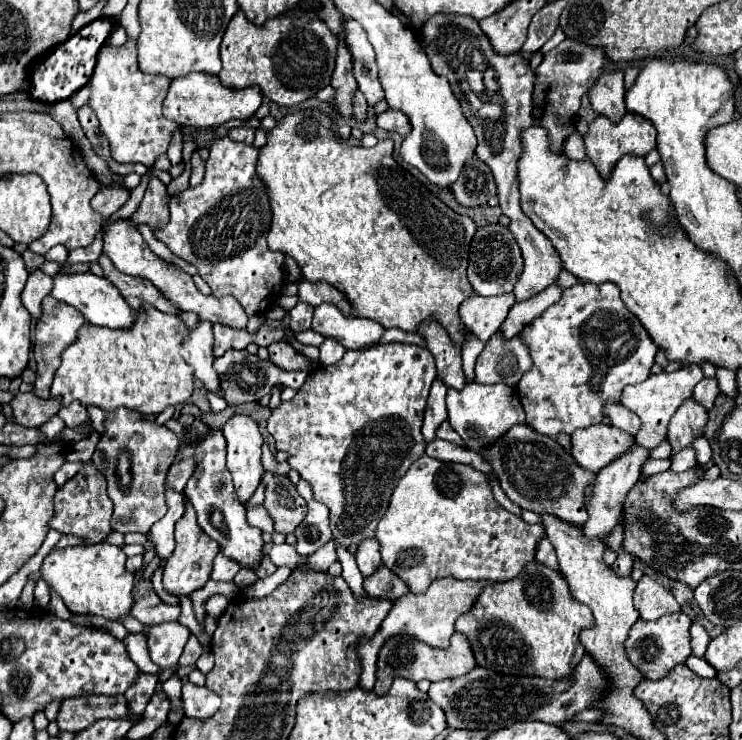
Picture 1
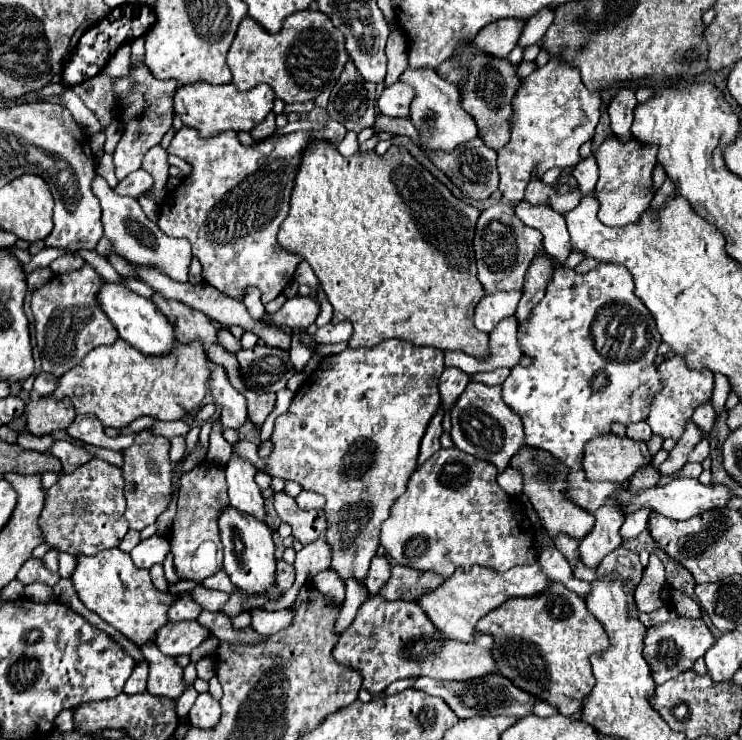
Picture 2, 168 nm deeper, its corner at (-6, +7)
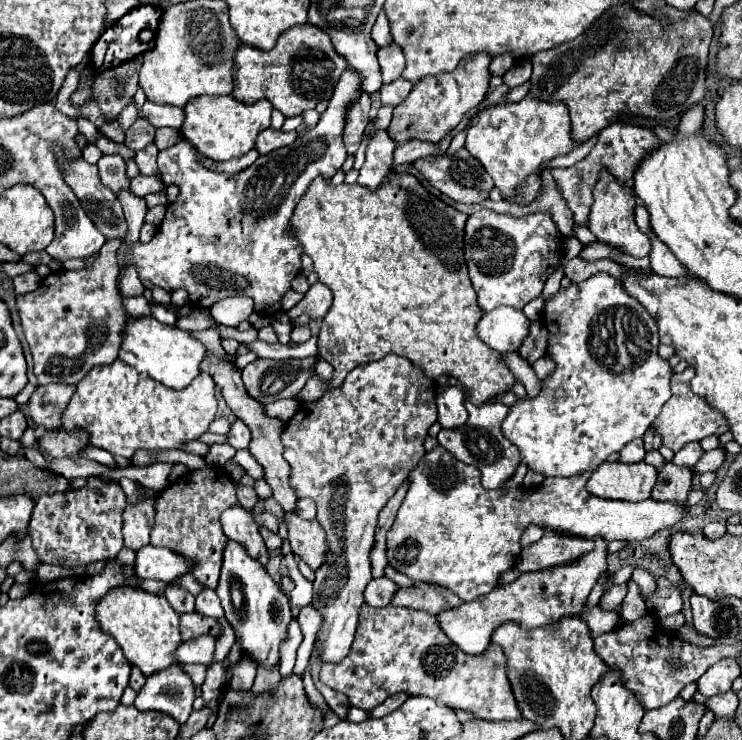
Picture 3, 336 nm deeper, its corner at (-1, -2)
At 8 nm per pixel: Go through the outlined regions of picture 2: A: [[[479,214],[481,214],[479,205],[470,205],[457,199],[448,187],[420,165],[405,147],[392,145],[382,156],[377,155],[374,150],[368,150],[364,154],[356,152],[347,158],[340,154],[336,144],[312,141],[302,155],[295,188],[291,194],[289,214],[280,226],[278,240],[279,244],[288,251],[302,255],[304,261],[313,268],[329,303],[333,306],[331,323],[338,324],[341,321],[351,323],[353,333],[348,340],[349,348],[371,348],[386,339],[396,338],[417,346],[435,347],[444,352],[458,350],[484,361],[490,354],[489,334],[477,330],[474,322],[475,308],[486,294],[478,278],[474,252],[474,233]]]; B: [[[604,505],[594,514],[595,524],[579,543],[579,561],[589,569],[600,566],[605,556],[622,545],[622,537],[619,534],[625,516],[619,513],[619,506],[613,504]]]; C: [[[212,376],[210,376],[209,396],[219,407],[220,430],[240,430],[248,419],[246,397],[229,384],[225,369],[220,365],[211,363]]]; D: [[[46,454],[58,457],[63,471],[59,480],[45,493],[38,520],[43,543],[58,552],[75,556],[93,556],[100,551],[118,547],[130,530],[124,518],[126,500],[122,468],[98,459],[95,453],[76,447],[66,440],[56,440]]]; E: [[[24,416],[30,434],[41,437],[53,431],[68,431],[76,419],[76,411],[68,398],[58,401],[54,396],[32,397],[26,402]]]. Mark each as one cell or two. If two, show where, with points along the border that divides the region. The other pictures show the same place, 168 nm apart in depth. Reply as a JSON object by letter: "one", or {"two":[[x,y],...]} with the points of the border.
{"A":"one","B":"one","C":"one","D":{"two":[[95,458],[91,458],[69,472],[62,473]]},"E":"one"}

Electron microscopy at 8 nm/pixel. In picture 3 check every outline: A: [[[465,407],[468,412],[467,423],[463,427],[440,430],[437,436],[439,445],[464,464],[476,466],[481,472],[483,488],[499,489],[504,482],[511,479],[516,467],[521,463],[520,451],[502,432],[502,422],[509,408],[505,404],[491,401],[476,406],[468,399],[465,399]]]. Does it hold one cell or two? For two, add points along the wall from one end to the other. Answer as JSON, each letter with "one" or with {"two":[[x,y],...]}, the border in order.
{"A":"one"}

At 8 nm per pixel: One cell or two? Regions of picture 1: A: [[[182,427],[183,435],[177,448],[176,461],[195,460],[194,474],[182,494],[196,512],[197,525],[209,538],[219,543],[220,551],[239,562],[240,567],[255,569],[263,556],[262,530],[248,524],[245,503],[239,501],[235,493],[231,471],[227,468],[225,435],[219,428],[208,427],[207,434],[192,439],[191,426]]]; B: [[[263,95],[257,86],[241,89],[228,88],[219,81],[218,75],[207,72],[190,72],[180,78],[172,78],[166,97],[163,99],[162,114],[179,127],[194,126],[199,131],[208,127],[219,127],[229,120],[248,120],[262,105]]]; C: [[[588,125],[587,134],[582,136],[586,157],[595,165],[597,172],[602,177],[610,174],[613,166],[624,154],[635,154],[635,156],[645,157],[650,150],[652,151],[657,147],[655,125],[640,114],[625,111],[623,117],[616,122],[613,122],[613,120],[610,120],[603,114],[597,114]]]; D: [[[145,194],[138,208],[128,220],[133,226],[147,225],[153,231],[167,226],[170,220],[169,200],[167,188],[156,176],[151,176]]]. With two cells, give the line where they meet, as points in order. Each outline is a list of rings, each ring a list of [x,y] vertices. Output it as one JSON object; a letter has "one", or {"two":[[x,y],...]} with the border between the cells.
{"A":"one","B":"one","C":"one","D":"one"}

